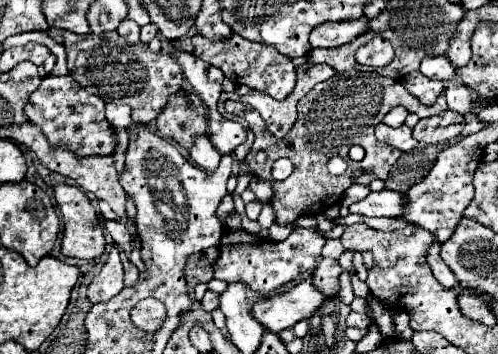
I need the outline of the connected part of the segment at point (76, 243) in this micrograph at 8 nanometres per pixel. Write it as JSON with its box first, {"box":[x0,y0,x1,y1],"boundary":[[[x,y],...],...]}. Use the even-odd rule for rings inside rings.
{"box":[54,184,106,260],"boundary":[[[56,184],[54,186],[54,198],[56,204],[62,212],[62,220],[64,220],[64,238],[62,238],[62,254],[70,256],[70,258],[82,258],[82,260],[94,260],[100,258],[104,248],[106,248],[106,240],[104,240],[104,232],[98,220],[98,212],[92,206],[92,202],[88,200],[88,196],[70,184]]]}

